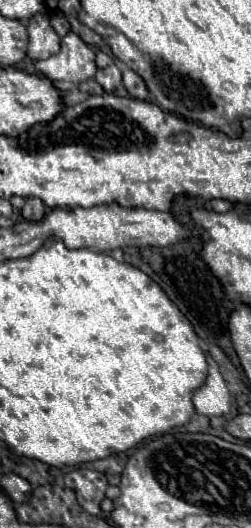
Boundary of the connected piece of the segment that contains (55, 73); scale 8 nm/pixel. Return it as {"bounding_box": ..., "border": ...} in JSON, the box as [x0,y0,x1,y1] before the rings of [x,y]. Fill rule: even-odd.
{"bounding_box":[37,33,95,83],"border":[[[67,33],[61,39],[61,51],[51,55],[45,61],[37,61],[37,67],[51,79],[51,81],[71,81],[81,83],[95,75],[94,51],[81,41],[75,33]]]}

